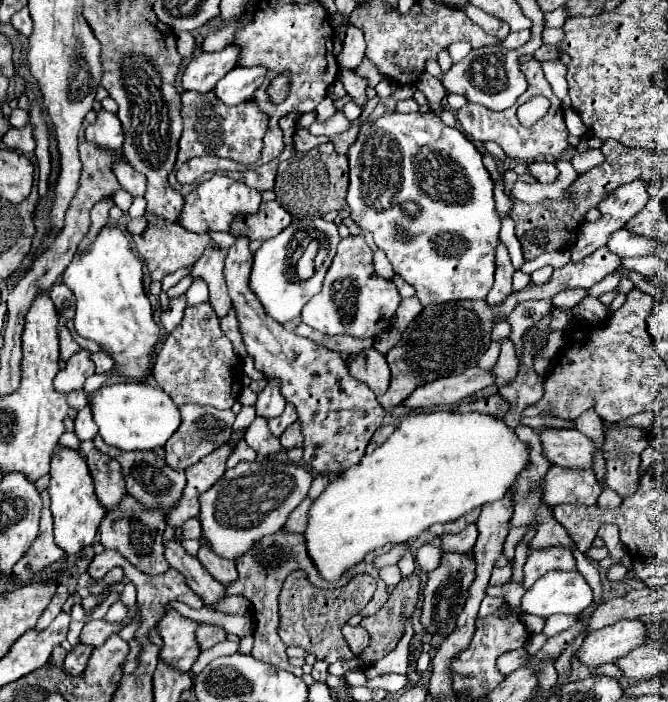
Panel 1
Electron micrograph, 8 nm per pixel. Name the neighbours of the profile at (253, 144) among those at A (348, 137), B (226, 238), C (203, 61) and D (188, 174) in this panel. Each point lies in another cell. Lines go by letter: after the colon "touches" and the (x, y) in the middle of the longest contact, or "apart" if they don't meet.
A: apart
B: apart
C: touches (198, 91)
D: touches (202, 155)

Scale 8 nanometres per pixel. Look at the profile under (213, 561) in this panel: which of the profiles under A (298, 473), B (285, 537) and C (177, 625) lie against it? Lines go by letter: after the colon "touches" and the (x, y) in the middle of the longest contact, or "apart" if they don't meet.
A: touches (215, 551)
B: touches (236, 577)
C: apart

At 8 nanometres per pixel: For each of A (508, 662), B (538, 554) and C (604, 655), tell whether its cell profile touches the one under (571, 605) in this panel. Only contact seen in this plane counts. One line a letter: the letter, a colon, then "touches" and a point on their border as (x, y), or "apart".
A: apart
B: touches (550, 571)
C: apart

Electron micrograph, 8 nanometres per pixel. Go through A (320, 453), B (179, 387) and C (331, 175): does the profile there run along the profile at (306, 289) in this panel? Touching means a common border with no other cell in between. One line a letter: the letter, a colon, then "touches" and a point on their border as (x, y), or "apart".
A: touches (259, 298)
B: apart
C: touches (308, 218)

